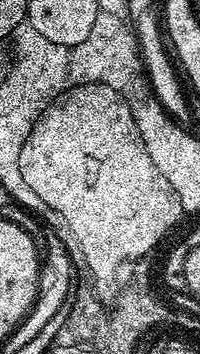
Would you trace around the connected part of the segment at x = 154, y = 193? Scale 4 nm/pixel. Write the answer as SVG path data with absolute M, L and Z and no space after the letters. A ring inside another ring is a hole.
M88 81L85 85L77 85L62 93L46 106L46 109L38 117L38 122L32 127L32 131L28 135L28 139L24 143L24 147L20 147L20 175L24 179L24 183L35 185L38 193L43 193L46 201L54 204L54 209L60 210L63 216L66 216L76 232L78 232L78 241L80 243L80 257L90 257L92 265L89 267L89 276L95 282L114 281L116 274L121 270L126 262L137 262L142 259L145 253L150 253L162 240L166 237L166 232L184 217L182 204L173 193L172 187L168 183L168 179L164 179L164 175L160 175L160 171L156 171L156 167L152 163L152 159L148 159L148 151L144 147L144 139L140 139L140 131L136 131L136 123L132 119L132 111L128 107L126 97L118 93L111 85L101 85L98 81Z

